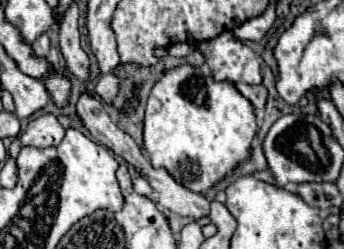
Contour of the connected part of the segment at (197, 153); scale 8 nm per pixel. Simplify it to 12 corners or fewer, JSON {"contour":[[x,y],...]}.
{"contour":[[179,65],[151,87],[143,145],[203,193],[249,157],[233,83]]}

